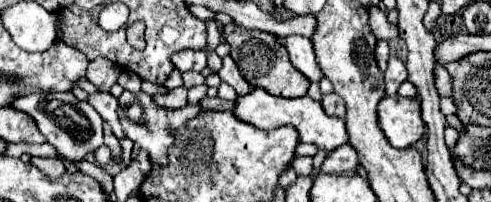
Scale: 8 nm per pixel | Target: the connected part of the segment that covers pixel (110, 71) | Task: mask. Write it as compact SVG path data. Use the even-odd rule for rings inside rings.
M97 58L87 66L87 80L99 90L107 92L119 78L119 66L107 58Z

